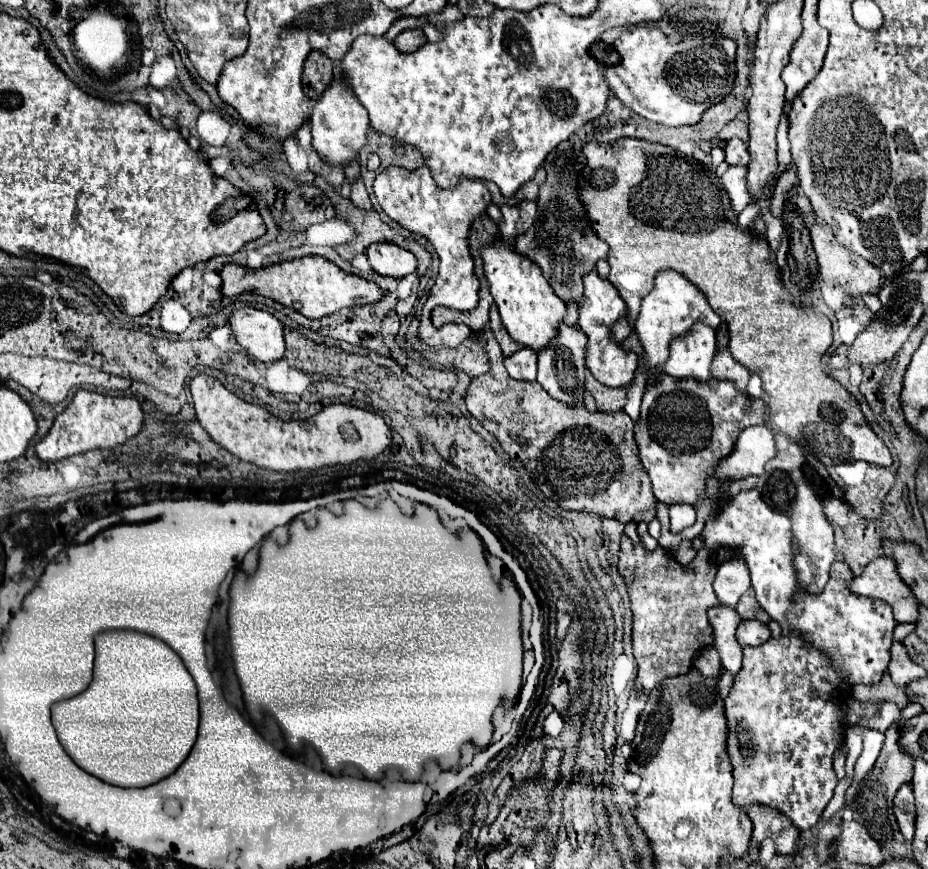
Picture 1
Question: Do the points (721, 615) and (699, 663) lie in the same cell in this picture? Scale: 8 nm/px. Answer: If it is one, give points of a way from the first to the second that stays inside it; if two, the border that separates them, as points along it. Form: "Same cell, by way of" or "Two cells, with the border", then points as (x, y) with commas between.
Two cells, with the border (712, 646), (718, 651), (723, 671)

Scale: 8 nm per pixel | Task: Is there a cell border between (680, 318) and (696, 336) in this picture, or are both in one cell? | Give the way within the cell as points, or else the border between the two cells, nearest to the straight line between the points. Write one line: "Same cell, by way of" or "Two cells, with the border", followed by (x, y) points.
Two cells, with the border (663, 371), (661, 365), (668, 361), (669, 345), (674, 338), (683, 336), (697, 321), (704, 321), (708, 326), (716, 329)

